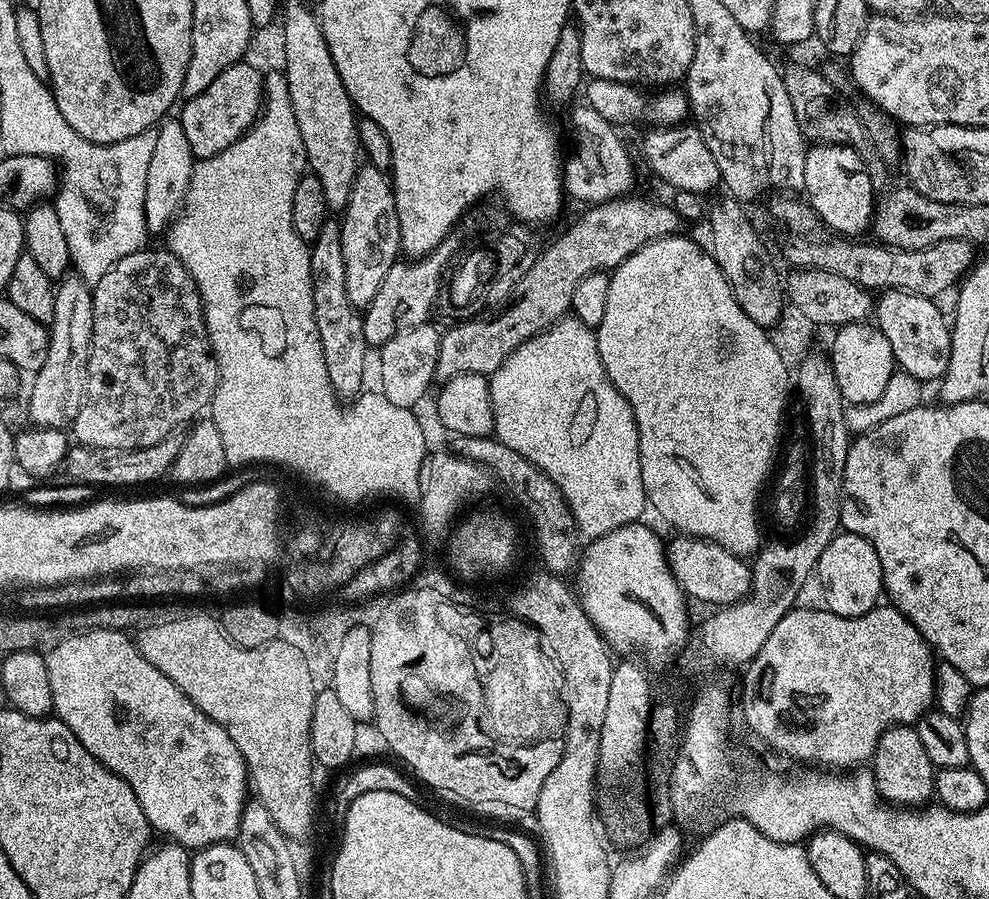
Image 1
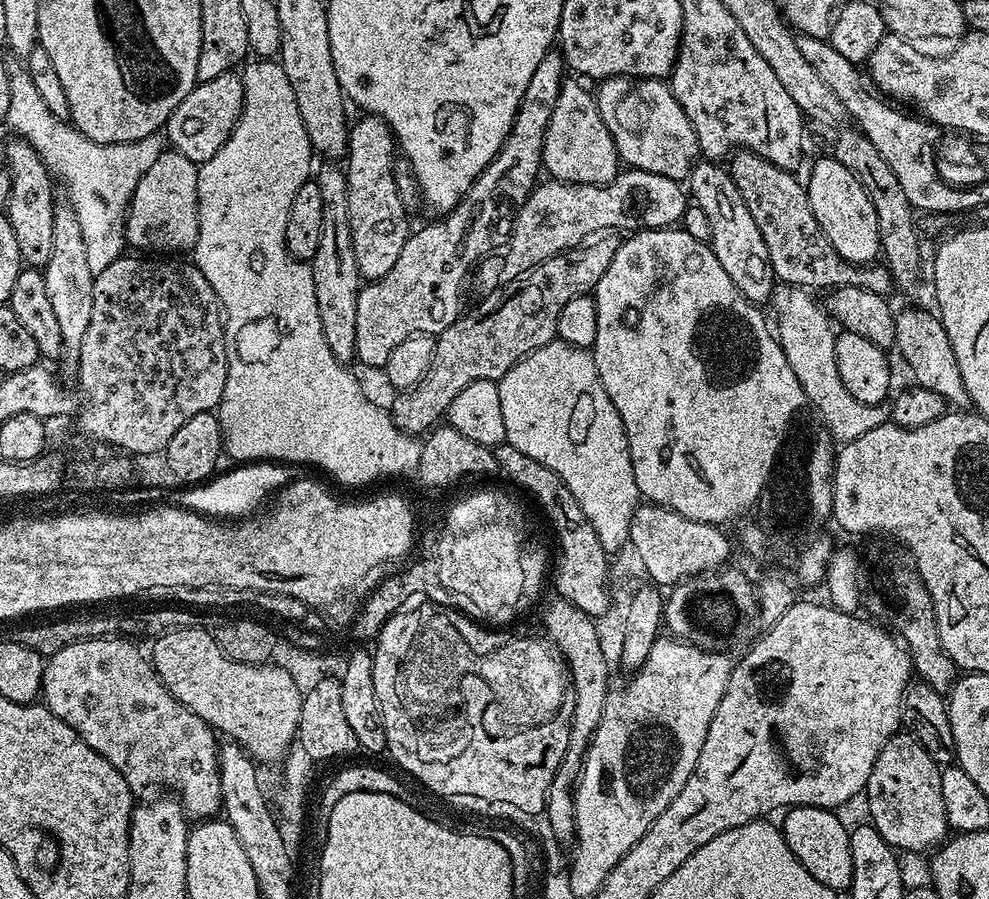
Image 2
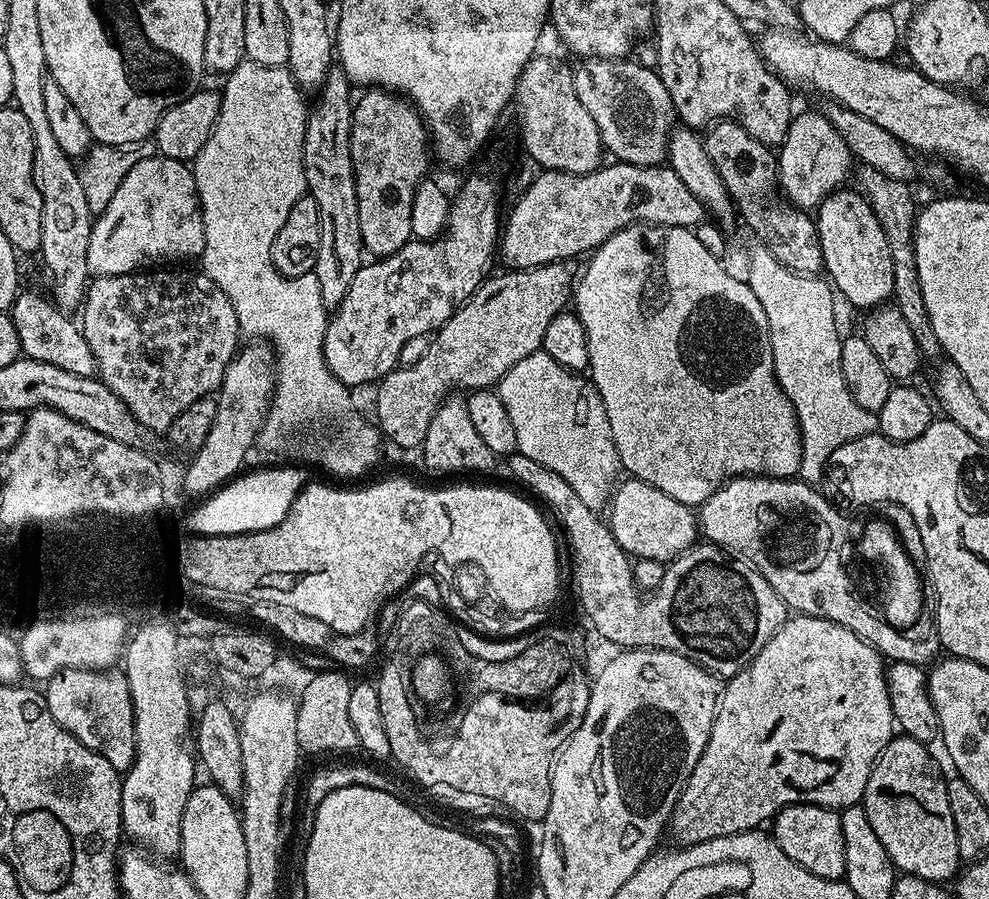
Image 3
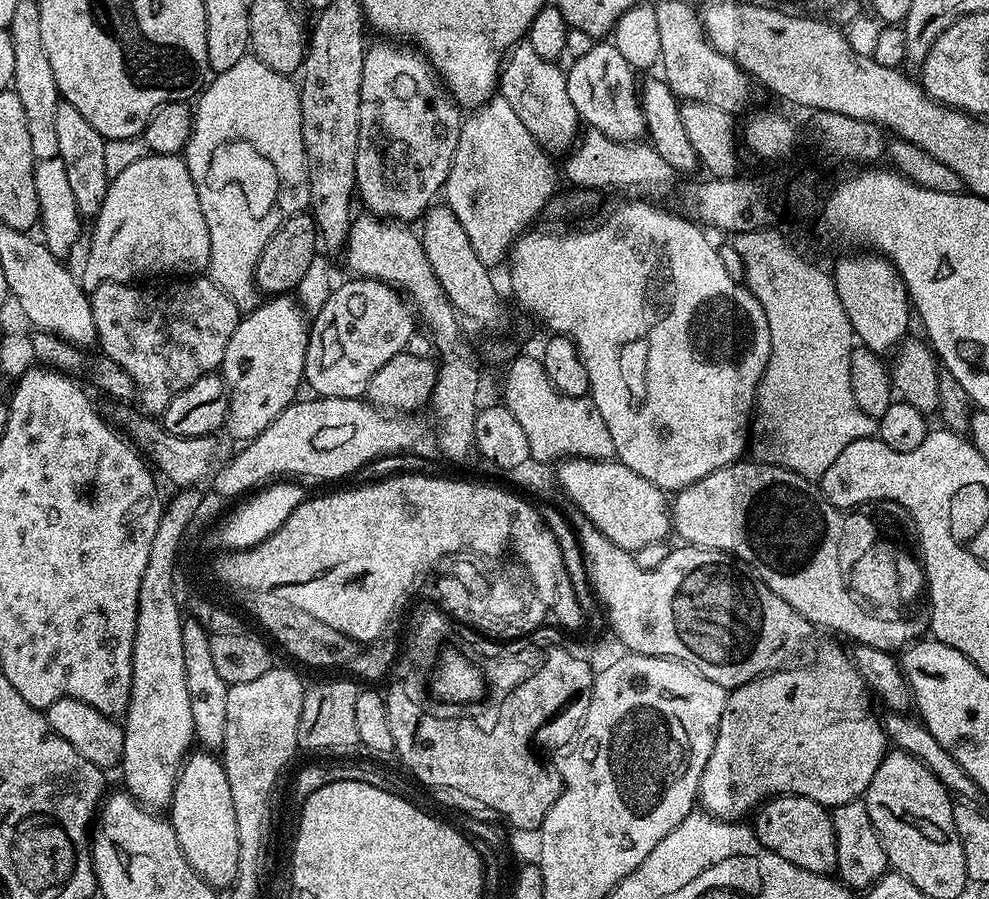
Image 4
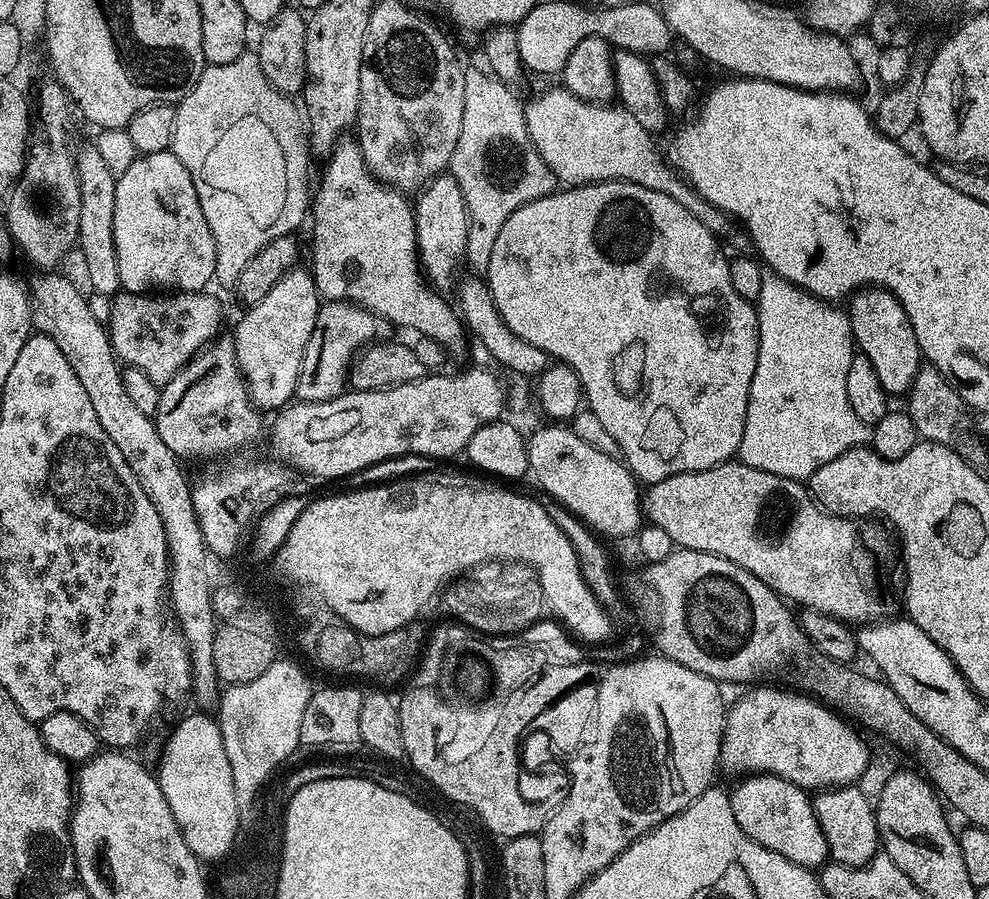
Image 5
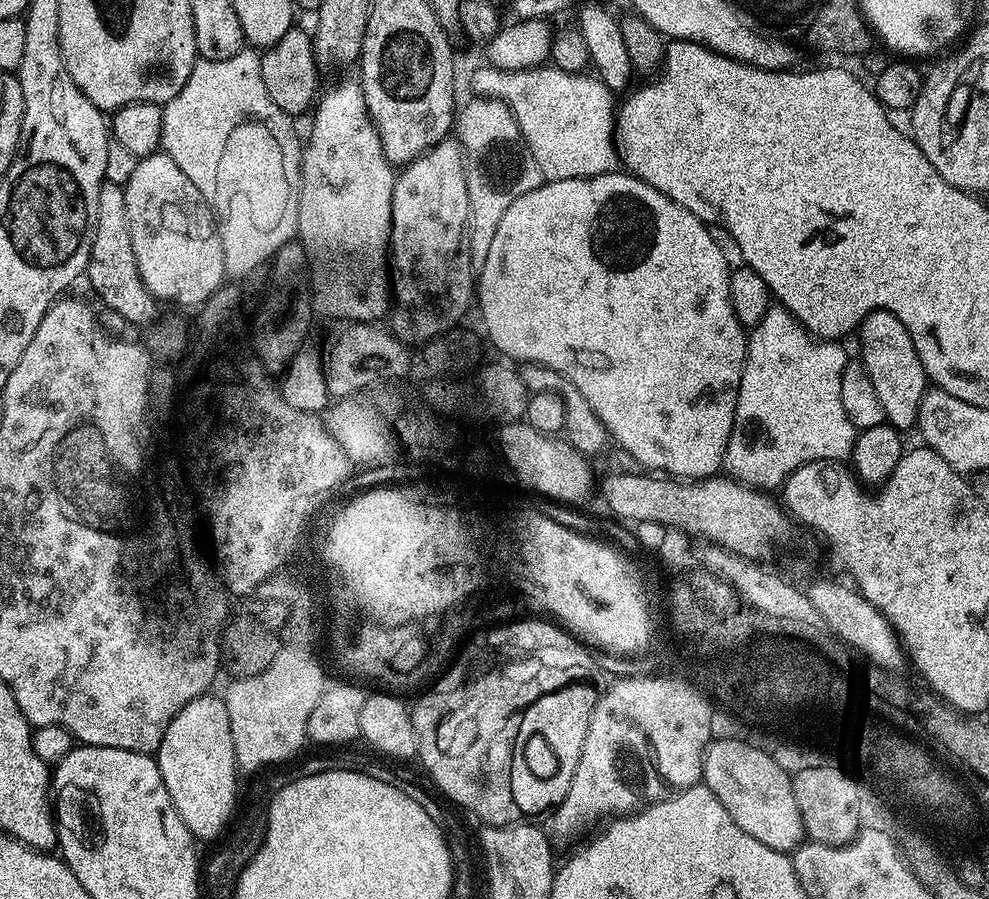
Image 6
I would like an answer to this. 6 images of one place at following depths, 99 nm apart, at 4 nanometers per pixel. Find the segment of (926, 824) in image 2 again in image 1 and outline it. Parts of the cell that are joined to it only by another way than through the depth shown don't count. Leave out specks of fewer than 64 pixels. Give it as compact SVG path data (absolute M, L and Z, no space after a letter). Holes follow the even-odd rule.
M893 726L885 730L872 755L870 771L876 779L880 798L893 806L916 808L933 799L937 769L932 767L930 758L926 758L926 749L922 747L915 727Z

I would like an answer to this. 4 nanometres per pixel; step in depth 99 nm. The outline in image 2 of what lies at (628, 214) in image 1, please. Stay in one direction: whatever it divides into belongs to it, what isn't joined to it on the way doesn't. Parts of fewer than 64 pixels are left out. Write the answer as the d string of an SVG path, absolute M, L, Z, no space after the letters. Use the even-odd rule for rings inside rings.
M604 234L579 248L560 252L554 258L532 268L519 282L485 295L477 308L461 314L435 337L436 349L430 370L414 387L395 393L390 415L396 425L409 434L424 434L445 415L454 397L470 382L499 382L514 365L534 350L557 339L556 327L562 306L579 296L587 296L606 274L618 247L615 235ZM593 243L593 244L592 244ZM436 420L436 421L435 421Z

